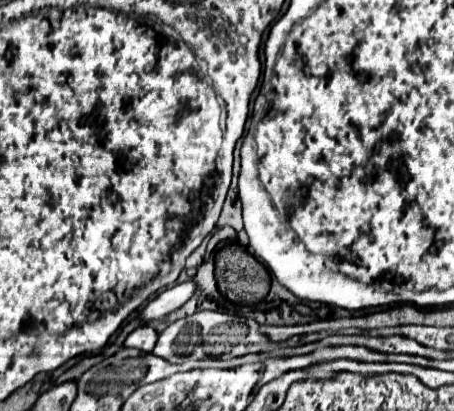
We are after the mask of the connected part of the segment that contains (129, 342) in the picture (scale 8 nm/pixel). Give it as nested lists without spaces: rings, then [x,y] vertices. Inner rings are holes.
[[[142,325],[142,327],[134,329],[134,331],[126,337],[124,345],[126,345],[126,347],[136,347],[136,349],[148,353],[148,351],[154,349],[156,341],[158,341],[158,331],[156,331],[154,327],[150,327],[150,325]]]

